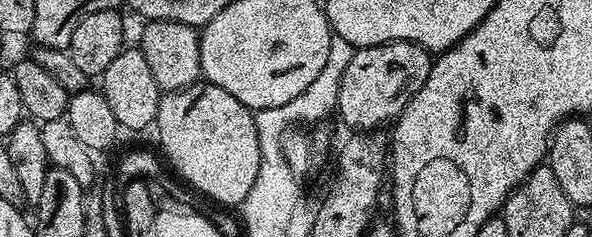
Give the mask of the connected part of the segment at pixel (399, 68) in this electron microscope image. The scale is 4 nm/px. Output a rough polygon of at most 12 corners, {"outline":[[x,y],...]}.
{"outline":[[354,49],[336,113],[353,132],[388,127],[423,88],[430,51]]}

